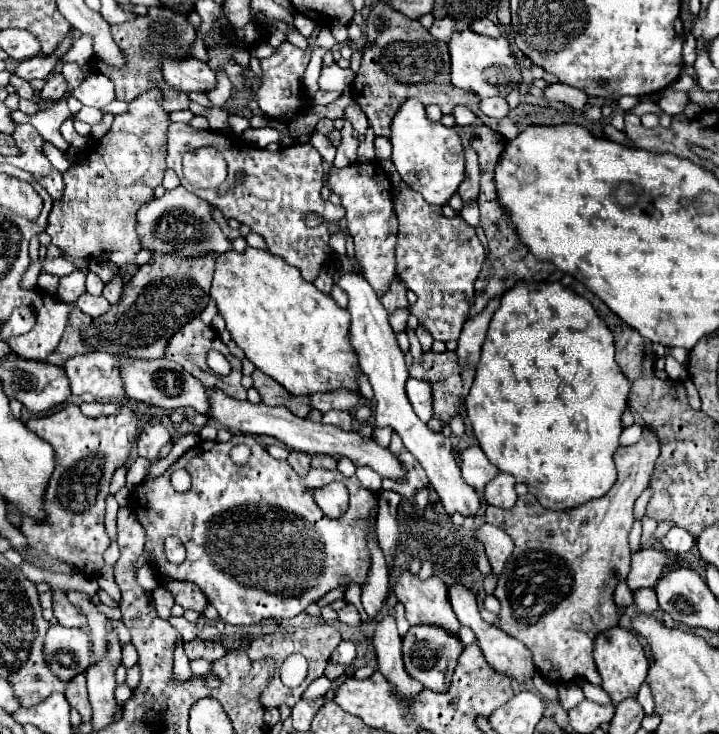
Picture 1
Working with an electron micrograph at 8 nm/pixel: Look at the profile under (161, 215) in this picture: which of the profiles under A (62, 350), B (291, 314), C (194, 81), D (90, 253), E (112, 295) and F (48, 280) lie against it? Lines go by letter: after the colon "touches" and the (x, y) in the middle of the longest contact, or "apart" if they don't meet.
A: touches (184, 257)
B: touches (223, 253)
C: apart
D: touches (135, 222)
E: apart
F: apart

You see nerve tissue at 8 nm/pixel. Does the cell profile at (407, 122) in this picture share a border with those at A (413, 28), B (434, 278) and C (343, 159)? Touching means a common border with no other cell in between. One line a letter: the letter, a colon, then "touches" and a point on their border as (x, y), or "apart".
A: touches (399, 108)
B: touches (421, 194)
C: apart

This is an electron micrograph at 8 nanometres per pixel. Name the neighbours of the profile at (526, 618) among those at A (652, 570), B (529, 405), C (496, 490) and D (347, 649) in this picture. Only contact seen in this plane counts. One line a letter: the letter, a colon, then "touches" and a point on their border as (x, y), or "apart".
A: touches (630, 566)
B: touches (586, 501)
C: touches (502, 508)
D: apart

